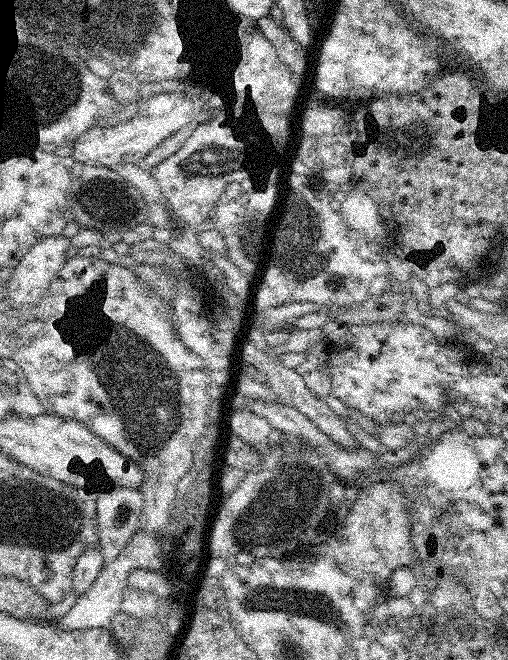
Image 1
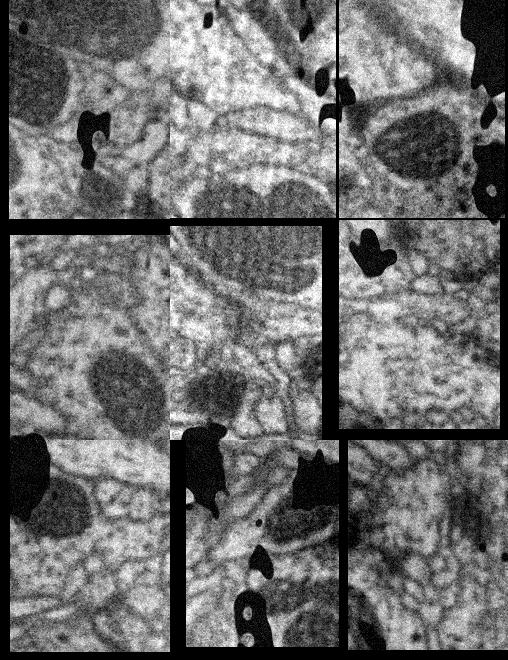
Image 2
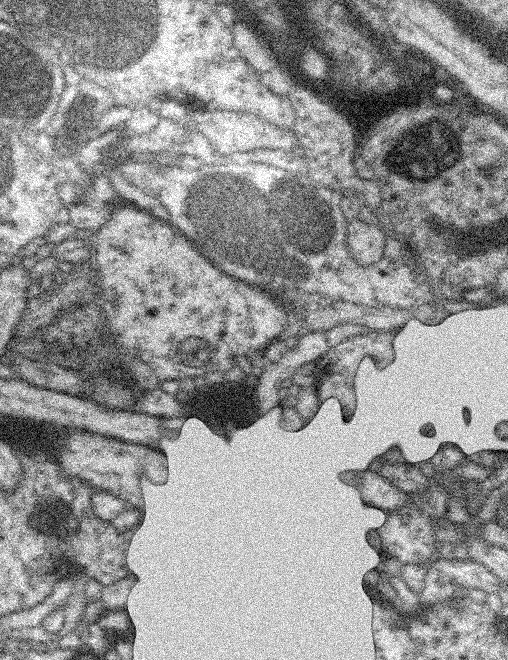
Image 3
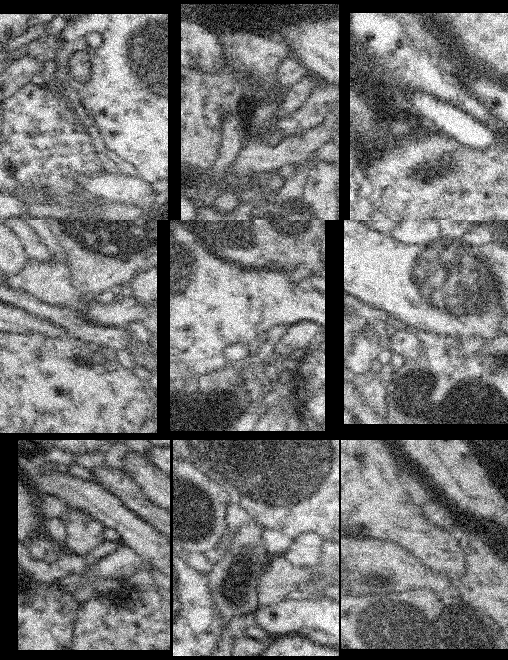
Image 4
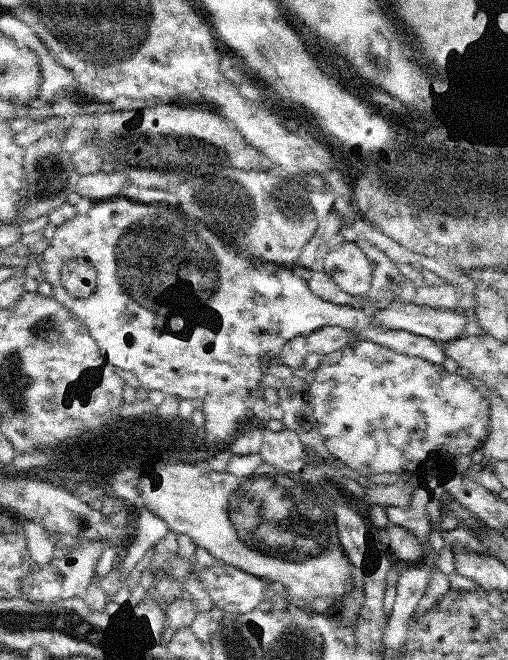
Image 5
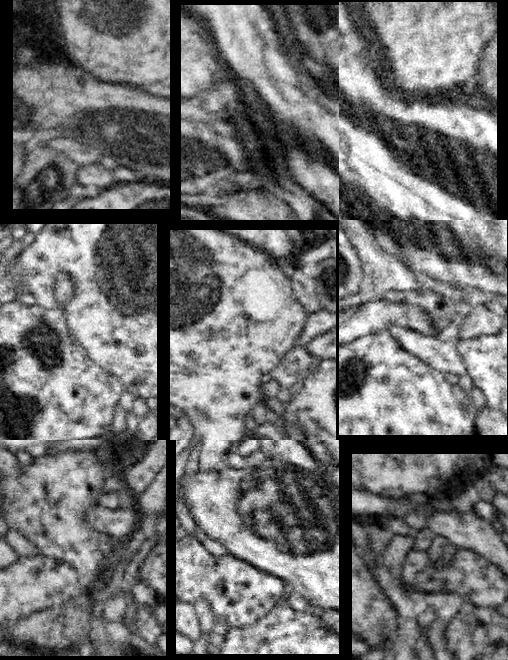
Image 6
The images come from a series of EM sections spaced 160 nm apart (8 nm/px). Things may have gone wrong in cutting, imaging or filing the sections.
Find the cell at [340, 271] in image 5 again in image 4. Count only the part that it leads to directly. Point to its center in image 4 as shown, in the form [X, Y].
[4, 248]

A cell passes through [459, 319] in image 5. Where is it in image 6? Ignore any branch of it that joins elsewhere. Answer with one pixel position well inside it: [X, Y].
[381, 314]

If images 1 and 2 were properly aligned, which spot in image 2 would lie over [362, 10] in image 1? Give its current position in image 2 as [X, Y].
[377, 14]

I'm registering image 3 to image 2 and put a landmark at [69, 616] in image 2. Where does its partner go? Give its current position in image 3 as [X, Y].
[59, 625]

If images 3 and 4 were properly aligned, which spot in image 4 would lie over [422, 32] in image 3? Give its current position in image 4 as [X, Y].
[433, 45]

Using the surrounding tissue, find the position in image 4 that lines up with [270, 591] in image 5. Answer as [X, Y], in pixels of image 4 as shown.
[444, 354]

